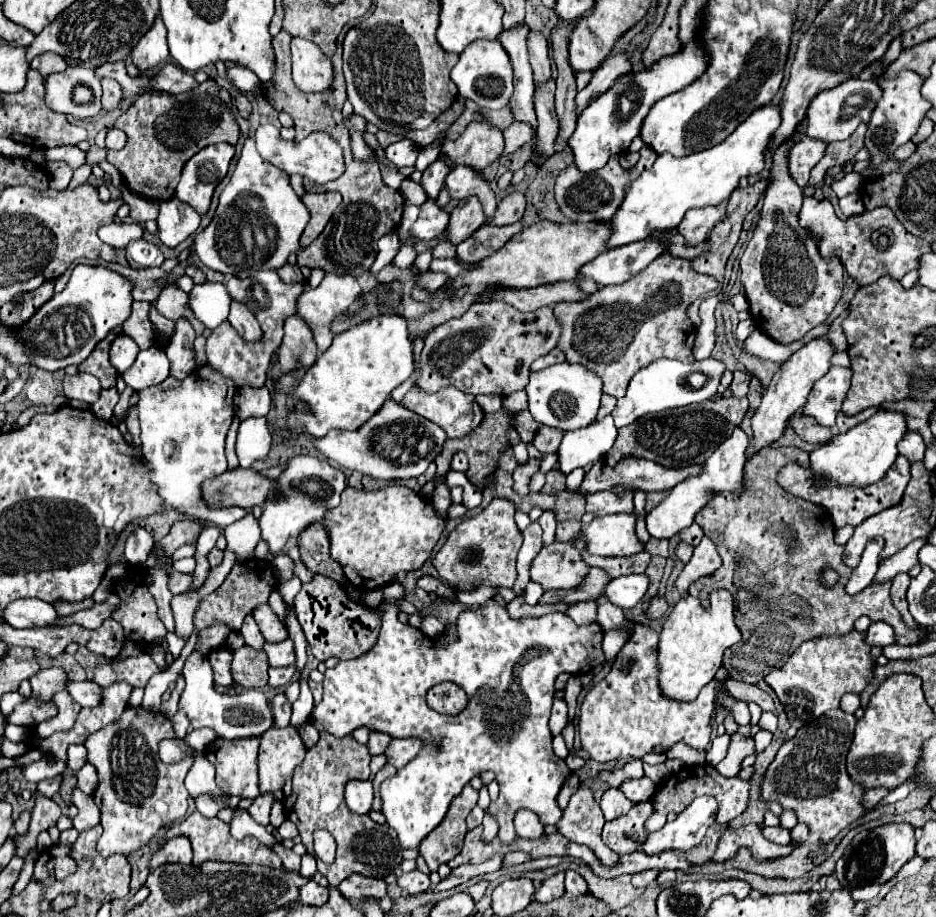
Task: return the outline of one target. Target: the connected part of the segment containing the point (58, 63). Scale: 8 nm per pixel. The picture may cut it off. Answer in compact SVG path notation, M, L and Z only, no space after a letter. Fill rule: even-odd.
M47 52L43 56L37 56L33 60L33 68L43 74L43 76L49 76L49 74L55 74L55 72L63 72L67 68L65 60L59 56L59 54L53 54L53 52Z

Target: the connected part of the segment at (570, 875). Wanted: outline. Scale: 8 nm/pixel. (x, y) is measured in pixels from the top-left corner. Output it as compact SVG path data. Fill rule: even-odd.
M575 870L565 872L565 892L569 896L583 896L587 892L587 882Z

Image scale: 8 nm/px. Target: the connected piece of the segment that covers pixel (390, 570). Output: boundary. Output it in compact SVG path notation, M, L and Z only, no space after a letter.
M345 486L341 504L323 516L331 542L331 558L339 562L347 580L359 592L377 590L393 582L399 572L419 570L429 558L445 530L445 520L435 512L431 498L423 498L405 486L385 486L377 492Z

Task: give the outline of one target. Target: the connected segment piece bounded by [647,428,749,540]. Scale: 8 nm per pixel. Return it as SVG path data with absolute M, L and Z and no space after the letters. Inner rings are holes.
M735 428L735 432L731 434L731 438L727 438L705 462L705 470L701 476L691 476L687 480L683 480L681 484L677 484L669 496L659 502L649 514L647 514L647 532L653 538L673 538L679 530L691 526L695 514L699 512L699 508L703 508L703 504L707 504L707 500L711 500L711 496L729 490L729 492L737 492L743 490L743 468L745 468L745 450L747 450L749 438L743 434L741 428Z

